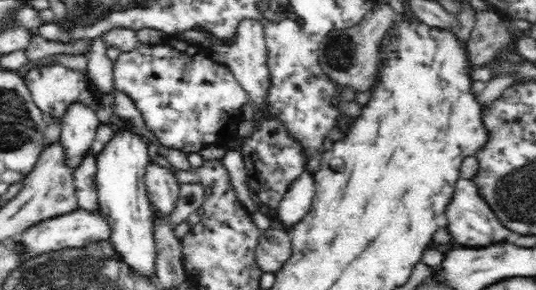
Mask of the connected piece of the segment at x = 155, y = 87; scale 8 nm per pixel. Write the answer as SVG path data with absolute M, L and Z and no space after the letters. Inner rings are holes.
M142 43L133 51L129 51L129 53L121 52L117 59L111 61L111 68L116 89L124 93L140 111L140 114L142 115L142 124L145 126L148 133L150 135L155 135L163 146L179 149L185 154L193 152L200 153L210 144L225 144L227 140L232 139L235 136L237 125L244 119L243 109L245 109L247 105L251 105L251 96L249 96L249 92L241 86L239 80L237 80L235 74L231 71L231 68L227 67L225 64L211 60L210 57L205 57L201 51L197 51L197 53L193 53L193 55L189 57L189 51L181 51L181 49L177 49L175 45L171 45L171 43Z

